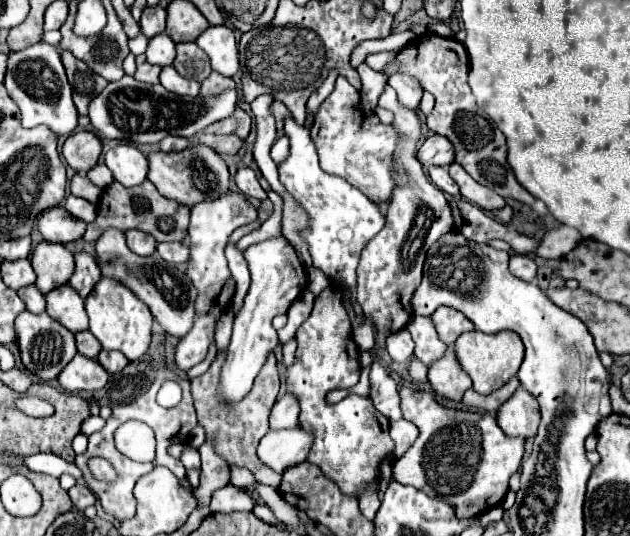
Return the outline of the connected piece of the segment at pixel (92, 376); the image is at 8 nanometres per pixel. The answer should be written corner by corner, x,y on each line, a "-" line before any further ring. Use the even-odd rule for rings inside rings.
77,353
57,377
59,385
67,393
103,389
107,379
109,379
109,373
95,359
83,357
81,353

